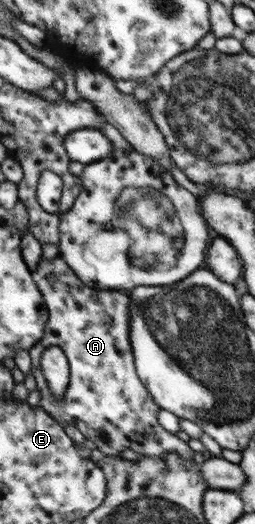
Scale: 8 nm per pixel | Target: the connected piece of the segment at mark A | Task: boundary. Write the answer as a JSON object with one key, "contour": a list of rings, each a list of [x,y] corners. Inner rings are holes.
{"contour":[[[60,256],[49,260],[41,258],[33,271],[38,288],[42,288],[41,296],[46,296],[45,306],[50,308],[46,340],[27,350],[31,360],[29,370],[40,390],[38,406],[54,419],[73,424],[80,434],[96,445],[96,449],[113,457],[122,458],[119,452],[131,448],[139,455],[151,457],[174,452],[185,461],[203,458],[196,455],[187,442],[158,424],[158,405],[138,380],[133,365],[128,338],[129,298],[122,292],[93,289],[82,284]],[[48,274],[54,275],[54,281],[48,280]],[[49,346],[61,348],[69,363],[69,383],[59,401],[50,392],[39,365],[42,351]]]}

